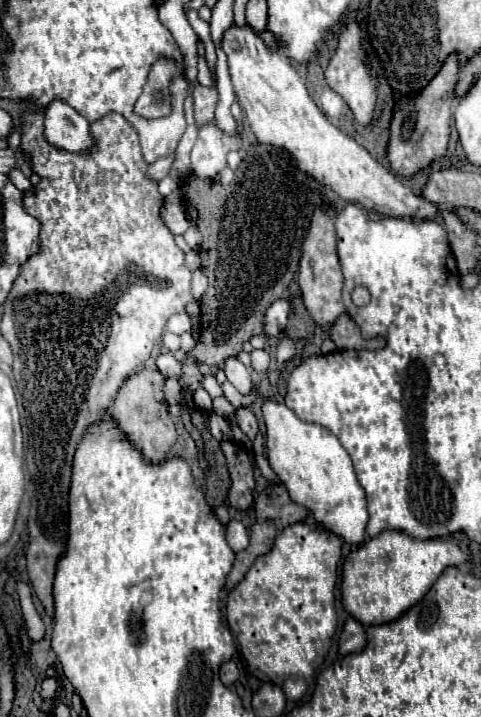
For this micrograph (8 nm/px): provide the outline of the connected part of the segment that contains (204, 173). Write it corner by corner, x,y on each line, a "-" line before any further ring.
215,122
199,130
191,152
191,170
201,180
213,180
227,166
227,152
241,148
241,138
223,134

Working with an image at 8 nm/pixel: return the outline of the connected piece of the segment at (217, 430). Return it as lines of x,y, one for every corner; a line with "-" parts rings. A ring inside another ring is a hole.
211,412
211,416
209,416
209,428
215,438
227,438
231,434
227,420
223,416
217,416
215,412

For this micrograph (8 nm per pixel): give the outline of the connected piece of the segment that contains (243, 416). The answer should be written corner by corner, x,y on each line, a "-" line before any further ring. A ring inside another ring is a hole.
237,408
235,420
237,420
239,428
241,428
251,440
255,440
255,434
257,434
257,420
255,420
253,412
251,412
249,408

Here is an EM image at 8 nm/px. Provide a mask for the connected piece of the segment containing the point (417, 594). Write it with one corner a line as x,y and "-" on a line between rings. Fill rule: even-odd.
385,530
379,536
363,542
343,562
341,604
347,614
363,626
385,624
397,620
413,604
417,604
431,584
447,566
463,564
465,554
457,544
447,540
415,540
399,530

